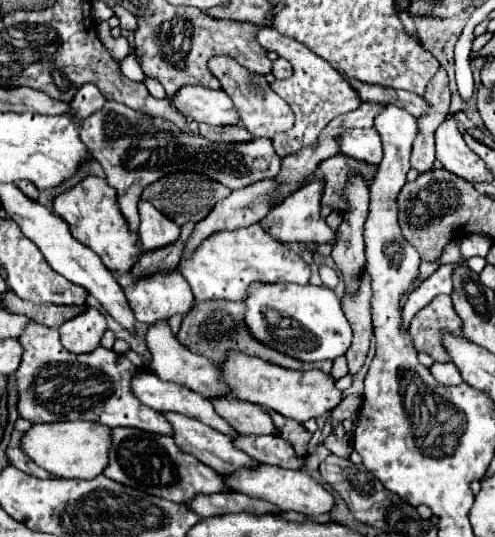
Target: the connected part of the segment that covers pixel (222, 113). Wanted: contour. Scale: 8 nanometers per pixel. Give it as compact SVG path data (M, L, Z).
M183 86L175 94L167 96L167 100L181 116L195 122L205 122L213 126L239 124L239 114L235 112L231 98L223 90Z

